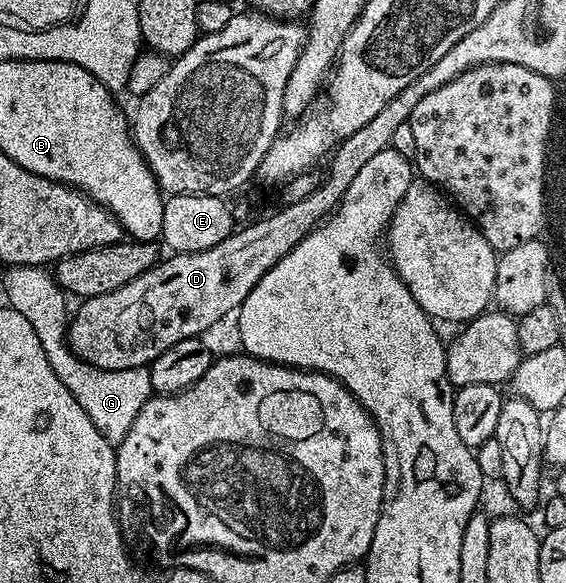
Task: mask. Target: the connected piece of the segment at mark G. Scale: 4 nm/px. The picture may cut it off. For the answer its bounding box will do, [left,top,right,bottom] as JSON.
[40,331,155,446]

